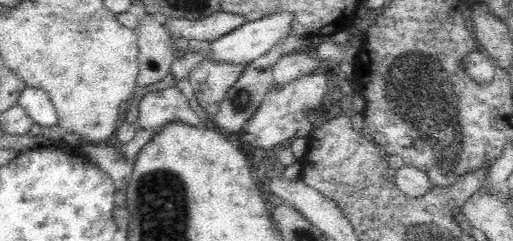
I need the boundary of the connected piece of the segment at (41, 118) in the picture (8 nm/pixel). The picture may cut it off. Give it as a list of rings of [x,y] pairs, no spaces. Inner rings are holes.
[[[26,87],[20,92],[17,104],[27,116],[30,116],[33,123],[39,124],[42,128],[57,125],[57,113],[46,91]]]

